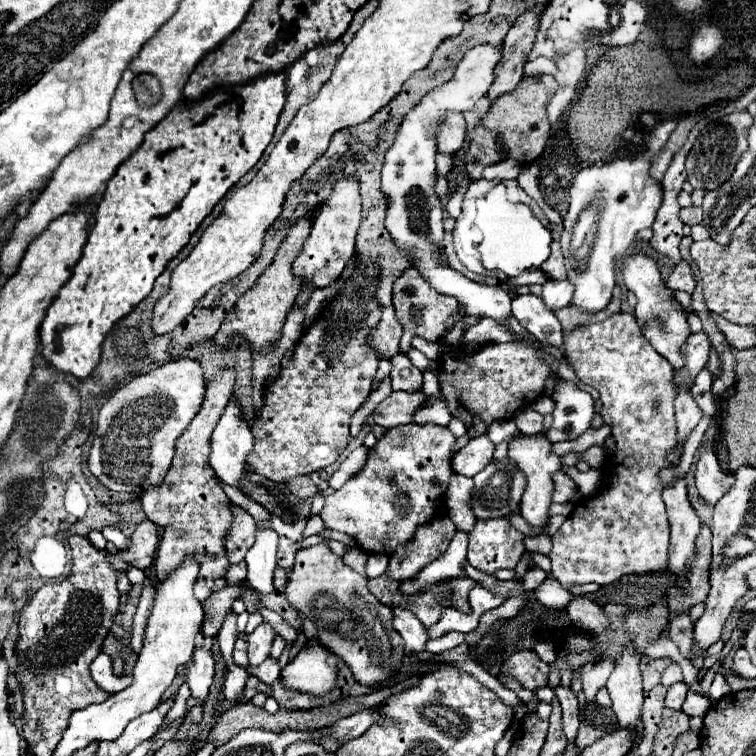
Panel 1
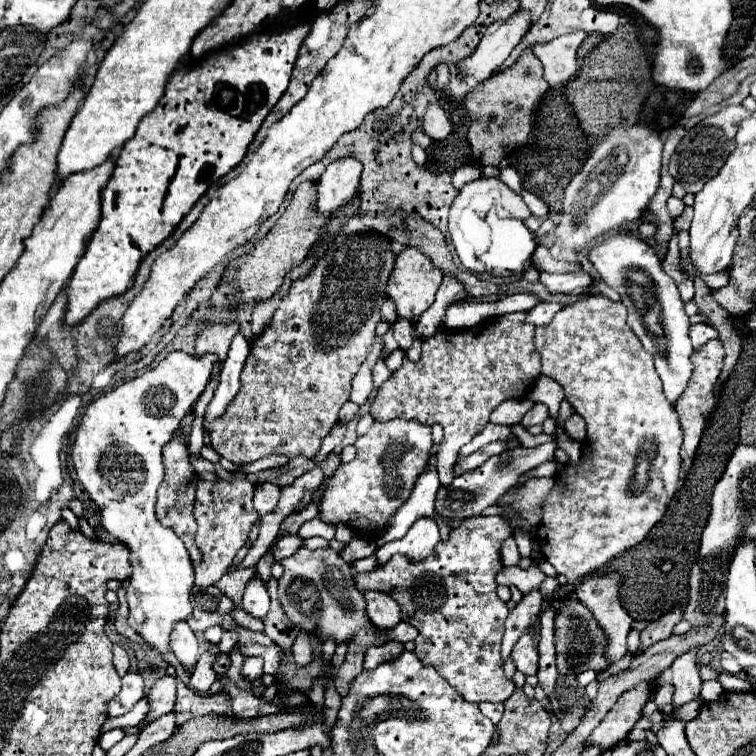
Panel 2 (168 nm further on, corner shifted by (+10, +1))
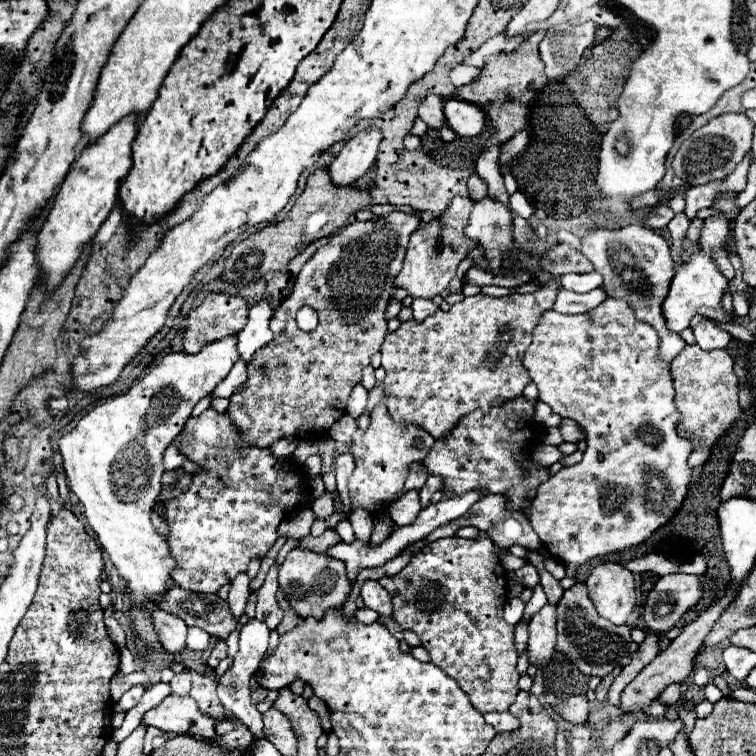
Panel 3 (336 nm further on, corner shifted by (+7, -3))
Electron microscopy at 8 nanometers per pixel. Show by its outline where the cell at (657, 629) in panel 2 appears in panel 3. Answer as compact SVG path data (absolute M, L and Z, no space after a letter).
M648 633L646 639L640 643L638 651L634 653L630 665L626 665L622 669L622 673L614 679L612 683L612 691L608 691L608 703L610 705L618 705L620 703L620 693L624 691L624 687L660 653L660 637L656 633Z

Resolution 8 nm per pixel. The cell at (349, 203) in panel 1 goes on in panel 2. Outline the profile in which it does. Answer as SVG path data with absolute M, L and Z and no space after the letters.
M353 155L333 161L317 181L317 211L333 213L341 205L349 203L359 187L361 171L363 165Z

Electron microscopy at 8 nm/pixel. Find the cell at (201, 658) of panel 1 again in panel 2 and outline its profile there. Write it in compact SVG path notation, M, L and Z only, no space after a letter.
M187 621L177 623L171 635L171 651L177 655L177 659L183 663L187 671L195 669L197 657L199 657L199 643Z

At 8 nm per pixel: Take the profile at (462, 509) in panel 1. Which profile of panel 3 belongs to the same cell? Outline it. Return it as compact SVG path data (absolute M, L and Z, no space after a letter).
M550 281L540 291L528 295L506 295L506 297L484 297L474 295L450 307L450 311L438 311L436 315L416 323L414 319L400 325L398 331L388 333L382 343L382 367L386 369L384 379L384 403L390 417L400 425L418 425L428 431L434 439L442 439L458 427L460 419L476 409L484 413L492 407L500 407L510 399L522 395L530 383L528 369L524 367L524 353L532 341L532 331L540 321L542 313L548 311L558 295L558 283Z

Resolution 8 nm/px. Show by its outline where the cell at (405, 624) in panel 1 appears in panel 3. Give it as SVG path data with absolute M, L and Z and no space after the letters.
M366 581L362 585L362 599L368 609L374 609L378 615L390 617L392 615L392 599L390 593L378 581Z

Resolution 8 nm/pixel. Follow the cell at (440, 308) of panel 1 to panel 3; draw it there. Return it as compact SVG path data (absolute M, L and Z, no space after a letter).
M456 197L456 199L452 199L448 211L440 219L426 223L416 233L412 233L408 249L406 249L406 257L404 257L404 267L398 273L398 277L394 279L396 287L406 289L408 295L414 299L416 297L434 299L444 293L448 283L456 277L458 263L468 255L470 249L476 247L476 243L472 243L464 235L464 227L468 223L470 209L472 209L472 199Z

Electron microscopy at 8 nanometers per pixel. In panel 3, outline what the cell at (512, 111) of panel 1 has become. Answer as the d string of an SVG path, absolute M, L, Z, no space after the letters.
M538 31L530 35L514 53L504 53L490 57L486 67L482 69L480 77L458 89L458 99L472 103L480 107L492 125L492 135L486 141L486 149L490 147L500 147L506 141L510 141L516 133L524 131L528 126L528 117L531 104L538 95L538 91L546 85L546 75L544 75L544 63L538 57L538 43L542 41L544 31Z

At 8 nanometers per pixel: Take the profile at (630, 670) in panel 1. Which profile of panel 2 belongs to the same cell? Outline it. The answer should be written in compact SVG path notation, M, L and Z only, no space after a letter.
M611 571L607 575L591 575L589 579L583 579L577 585L577 597L581 599L583 605L589 607L589 611L595 615L597 623L603 627L603 631L609 639L609 647L607 647L609 663L619 661L627 653L627 633L631 629L631 623L633 623L633 619L625 611L625 607L621 603L621 597L619 597L621 595L621 585L623 585L623 577L617 571Z

